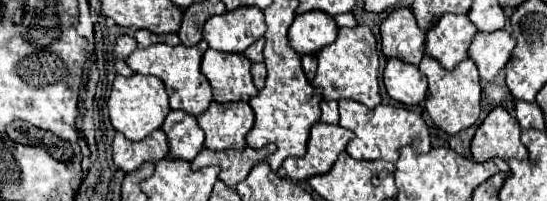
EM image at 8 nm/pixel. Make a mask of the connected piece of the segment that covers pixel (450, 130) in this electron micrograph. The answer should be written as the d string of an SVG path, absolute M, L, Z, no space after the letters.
M425 56L421 60L419 68L429 80L425 110L429 112L431 120L447 134L457 134L459 130L473 126L481 112L481 84L479 84L479 72L477 72L477 66L473 64L473 60L467 58L453 72L449 72L445 68L441 68L441 64L437 64L437 60L433 60L431 56Z

